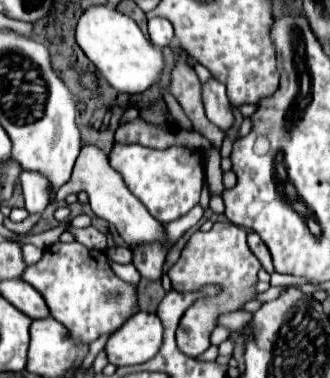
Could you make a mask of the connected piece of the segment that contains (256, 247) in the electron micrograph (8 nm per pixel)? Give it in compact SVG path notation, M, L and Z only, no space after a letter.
M249 232L249 238L247 238L247 242L249 242L249 248L253 250L253 254L259 258L259 262L261 262L261 266L269 272L269 274L273 274L273 262L271 262L271 254L269 254L269 248L265 246L265 242L259 238L259 234L255 234L255 232Z

